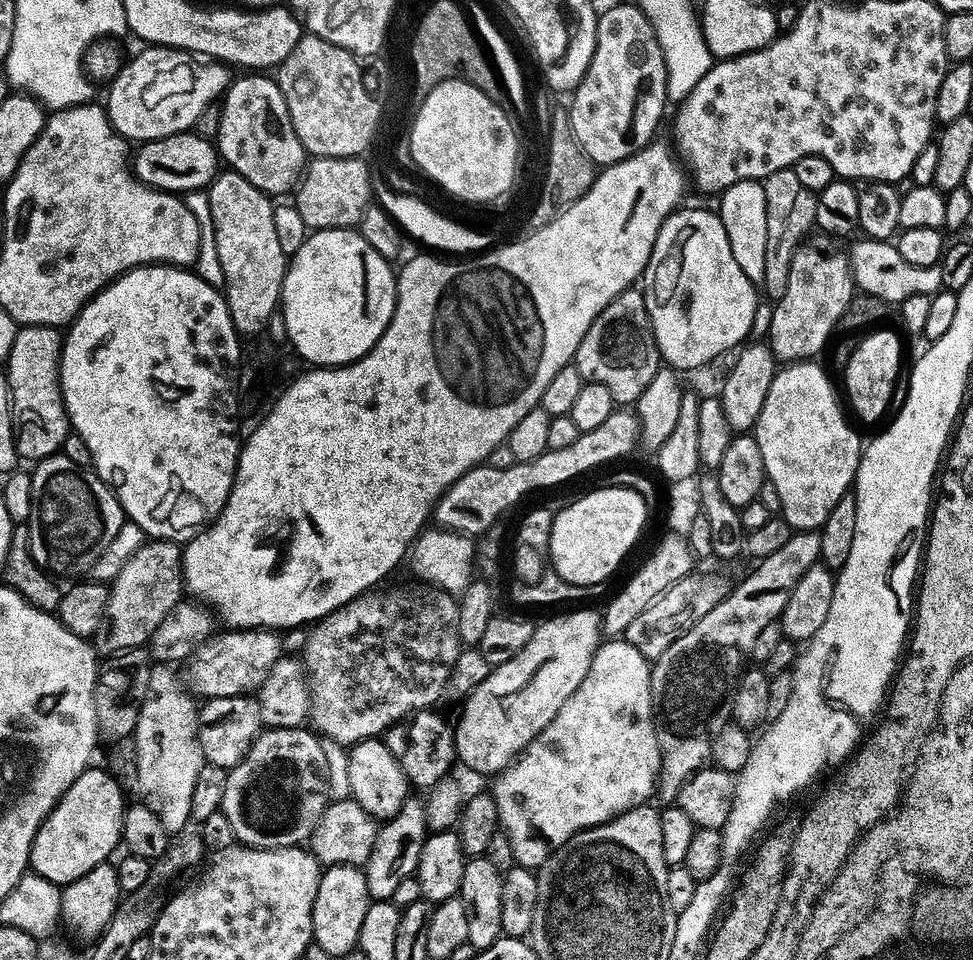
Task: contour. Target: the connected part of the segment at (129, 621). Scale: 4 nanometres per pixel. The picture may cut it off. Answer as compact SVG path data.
M148 542L126 563L120 577L111 585L108 611L108 648L115 654L127 654L151 645L152 635L185 599L184 561L179 544Z

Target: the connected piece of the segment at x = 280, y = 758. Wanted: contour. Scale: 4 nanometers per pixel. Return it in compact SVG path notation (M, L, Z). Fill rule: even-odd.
M304 728L274 729L265 731L252 745L248 757L228 772L222 811L233 823L236 839L243 847L278 850L307 845L329 803L327 758L321 737Z

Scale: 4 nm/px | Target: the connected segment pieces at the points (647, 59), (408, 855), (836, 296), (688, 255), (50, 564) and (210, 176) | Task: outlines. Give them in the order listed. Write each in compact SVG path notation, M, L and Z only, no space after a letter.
M635 3L616 4L599 13L594 62L571 100L572 133L597 166L620 164L657 139L664 107L670 104L668 71L654 26Z
M410 798L399 814L381 827L375 840L374 851L364 868L367 874L367 889L370 890L373 901L393 901L400 884L419 871L422 850L425 849L429 835L425 803L416 798Z
M801 247L790 266L790 282L786 282L786 294L775 301L772 312L772 355L781 365L812 362L816 355L828 344L832 331L840 328L840 319L846 314L854 299L854 281L852 279L852 262L847 251L835 252L832 248Z
M686 208L673 212L660 227L658 242L642 277L646 314L652 324L652 334L661 361L681 374L696 372L727 352L735 353L749 339L747 336L756 324L758 292L746 274L742 274L731 253L730 240L726 238L726 228L722 226L719 215L715 211L703 212L700 208Z
M57 454L51 456L49 460L39 461L35 465L36 472L31 473L32 478L32 509L30 510L30 518L26 525L26 539L28 545L31 548L32 556L36 560L38 567L44 569L47 573L53 577L61 578L60 576L76 576L72 578L84 578L92 571L92 567L98 562L102 554L105 554L106 548L114 541L114 538L118 537L118 532L122 530L126 523L126 517L124 514L124 507L118 502L118 498L112 493L99 478L95 475L89 474L87 476L85 469L81 465L70 462L67 456L63 454Z
M191 131L162 138L161 141L150 141L139 150L141 152L137 151L134 156L134 175L140 183L147 188L156 189L157 192L187 194L205 191L212 187L212 181L222 168L217 145Z

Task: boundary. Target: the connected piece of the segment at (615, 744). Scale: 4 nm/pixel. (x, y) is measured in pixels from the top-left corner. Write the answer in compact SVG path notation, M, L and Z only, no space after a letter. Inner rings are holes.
M608 643L596 653L588 680L555 723L499 778L491 781L490 793L497 803L500 828L510 838L521 868L543 868L555 852L580 832L608 824L634 808L645 807L651 801L648 799L657 795L664 754L661 733L656 733L658 696L652 693L653 665L632 644Z

